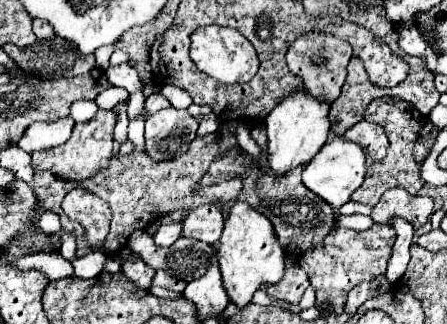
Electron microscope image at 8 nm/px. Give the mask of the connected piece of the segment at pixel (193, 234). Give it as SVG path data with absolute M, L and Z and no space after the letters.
M213 204L197 206L187 214L183 224L185 224L187 238L215 244L223 230L223 212L219 206L213 206Z

